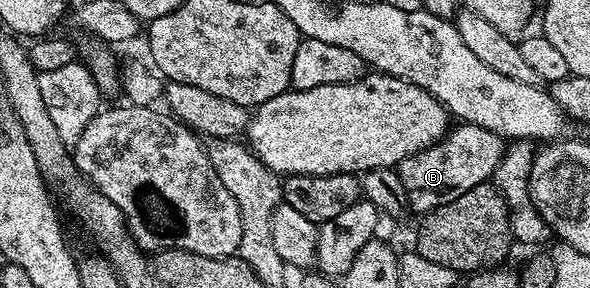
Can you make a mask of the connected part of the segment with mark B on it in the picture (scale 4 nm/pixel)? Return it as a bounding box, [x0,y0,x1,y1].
[397,123,504,214]

